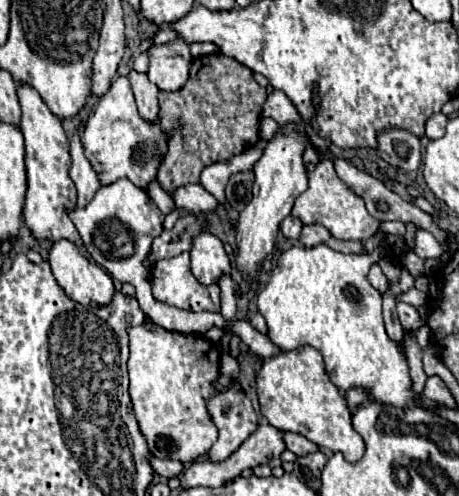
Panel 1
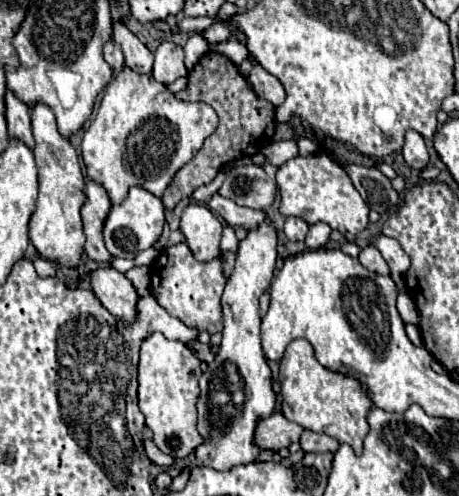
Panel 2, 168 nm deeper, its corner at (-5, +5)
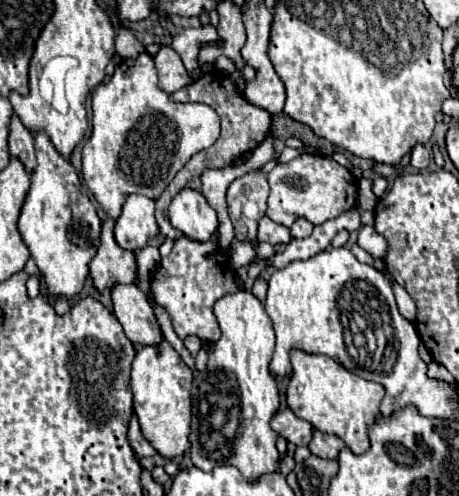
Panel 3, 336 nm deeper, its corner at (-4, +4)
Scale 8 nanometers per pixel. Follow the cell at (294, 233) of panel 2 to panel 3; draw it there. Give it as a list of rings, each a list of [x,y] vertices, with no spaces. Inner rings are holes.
[[[299,218],[299,220],[293,222],[293,226],[289,230],[291,230],[293,238],[307,238],[313,232],[313,224],[307,222],[307,220],[303,220],[303,218]]]

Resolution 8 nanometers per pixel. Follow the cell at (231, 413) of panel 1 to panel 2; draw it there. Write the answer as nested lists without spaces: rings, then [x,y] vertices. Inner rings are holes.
[[[266,219],[256,231],[248,231],[246,239],[240,241],[240,249],[236,253],[236,267],[224,287],[222,293],[222,343],[218,349],[218,355],[212,363],[208,363],[206,371],[200,377],[200,397],[198,397],[198,433],[204,437],[204,443],[196,447],[194,455],[196,459],[212,467],[216,471],[228,471],[234,465],[252,463],[258,459],[262,449],[254,443],[254,429],[260,419],[270,417],[276,407],[276,393],[272,389],[272,371],[268,367],[268,361],[264,357],[262,345],[260,345],[260,307],[258,297],[270,287],[270,281],[274,277],[276,267],[276,233],[270,225],[270,219]],[[234,397],[244,397],[240,405],[234,403]]]

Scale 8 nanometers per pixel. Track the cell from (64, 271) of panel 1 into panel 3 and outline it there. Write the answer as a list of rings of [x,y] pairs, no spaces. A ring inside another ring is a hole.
[[[113,284],[109,290],[113,300],[113,314],[133,344],[147,346],[163,340],[147,296],[137,284]]]

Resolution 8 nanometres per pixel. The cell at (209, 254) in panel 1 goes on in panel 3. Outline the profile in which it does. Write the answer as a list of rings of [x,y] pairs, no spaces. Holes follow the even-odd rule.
[[[181,190],[171,206],[169,218],[173,228],[181,230],[187,238],[195,242],[209,242],[217,232],[217,214],[207,204],[205,196],[195,190]]]

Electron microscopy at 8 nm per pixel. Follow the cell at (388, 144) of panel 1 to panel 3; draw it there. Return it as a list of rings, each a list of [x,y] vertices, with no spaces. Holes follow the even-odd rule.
[[[415,144],[411,150],[411,166],[423,170],[429,166],[429,152],[423,144]]]

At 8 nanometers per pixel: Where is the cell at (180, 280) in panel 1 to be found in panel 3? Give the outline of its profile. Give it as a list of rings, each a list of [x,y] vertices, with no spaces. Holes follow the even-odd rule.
[[[185,236],[177,238],[171,254],[161,260],[151,276],[155,302],[167,310],[177,336],[187,338],[189,334],[195,334],[203,342],[217,342],[217,336],[221,336],[213,316],[213,304],[217,298],[225,296],[225,292],[233,292],[233,288],[237,288],[237,276],[217,240],[197,244]]]

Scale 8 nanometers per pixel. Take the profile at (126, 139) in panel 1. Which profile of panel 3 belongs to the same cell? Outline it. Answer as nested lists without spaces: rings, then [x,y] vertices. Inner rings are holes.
[[[147,52],[135,60],[123,60],[115,74],[93,90],[91,106],[93,130],[83,146],[83,180],[113,220],[121,214],[127,194],[159,198],[187,160],[219,136],[219,116],[211,106],[173,102],[157,86],[157,70]]]

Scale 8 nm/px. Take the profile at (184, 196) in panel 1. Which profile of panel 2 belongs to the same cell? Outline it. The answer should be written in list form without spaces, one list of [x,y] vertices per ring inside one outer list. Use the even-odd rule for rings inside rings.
[[[218,193],[212,195],[212,199],[208,201],[208,207],[212,211],[216,211],[232,227],[244,227],[246,231],[250,231],[250,227],[258,227],[258,223],[262,223],[262,219],[266,219],[264,211],[256,211],[256,209],[250,209],[250,207],[240,207],[234,201],[230,201],[226,197],[220,197]]]

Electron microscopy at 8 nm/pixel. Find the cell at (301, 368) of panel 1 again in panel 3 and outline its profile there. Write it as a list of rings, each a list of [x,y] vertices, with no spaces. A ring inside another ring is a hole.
[[[291,350],[293,374],[287,386],[287,404],[293,414],[309,422],[315,430],[335,434],[351,448],[353,454],[365,454],[369,450],[367,428],[379,416],[379,404],[385,390],[377,382],[369,382],[329,356],[307,354],[303,350]]]

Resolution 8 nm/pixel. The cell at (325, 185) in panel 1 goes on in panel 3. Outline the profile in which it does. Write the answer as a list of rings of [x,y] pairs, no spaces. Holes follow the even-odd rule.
[[[301,154],[287,164],[277,164],[269,172],[269,186],[267,216],[283,226],[293,224],[297,218],[305,218],[311,224],[323,224],[355,208],[357,200],[357,178],[333,158],[315,154]]]

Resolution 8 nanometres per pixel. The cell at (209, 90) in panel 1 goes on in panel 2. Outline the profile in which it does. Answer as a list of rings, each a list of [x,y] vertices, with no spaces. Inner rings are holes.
[[[212,51],[206,53],[198,61],[198,65],[188,73],[188,87],[176,93],[176,97],[182,101],[202,101],[212,105],[212,109],[220,115],[220,127],[214,131],[214,135],[210,135],[204,141],[202,151],[198,151],[194,159],[176,173],[176,177],[164,191],[162,203],[168,211],[172,211],[180,199],[190,197],[194,189],[208,185],[226,163],[236,161],[240,157],[256,155],[262,147],[266,147],[272,141],[276,129],[276,119],[274,119],[276,107],[250,91],[246,79],[240,75],[236,65],[228,57]]]

